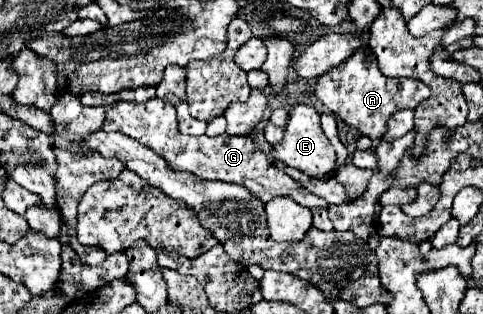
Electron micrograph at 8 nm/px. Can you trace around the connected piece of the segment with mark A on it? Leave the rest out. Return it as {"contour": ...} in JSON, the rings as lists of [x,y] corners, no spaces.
{"contour":[[[359,48],[349,60],[343,60],[339,66],[319,76],[315,86],[315,96],[345,124],[359,130],[361,136],[379,140],[385,134],[387,120],[393,112],[401,108],[415,108],[419,102],[427,100],[431,94],[429,86],[411,78],[387,78],[379,72],[375,54],[371,48]]]}

